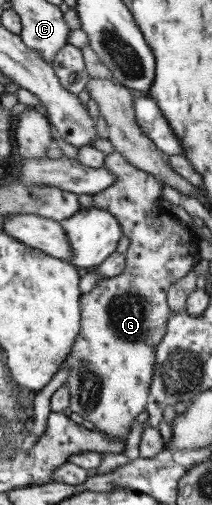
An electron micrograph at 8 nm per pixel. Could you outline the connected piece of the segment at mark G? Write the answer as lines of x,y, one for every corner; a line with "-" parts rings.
117,150
107,155
103,167
117,175
117,182
103,192
93,195
93,206
108,210
119,219
124,235
131,239
131,247
126,252
126,269
120,275
98,281
91,291
81,297
83,324
79,340
75,342
72,354
64,359
64,365
60,368
70,371
64,386
70,391
70,410
73,416
89,420
99,431
126,441
131,426
137,424
135,418
147,409
155,374
156,348
168,334
168,321
172,310
167,304
167,292
175,284
176,278
189,274
195,244
191,240
189,228
159,205
163,183
159,182
154,174
132,165

